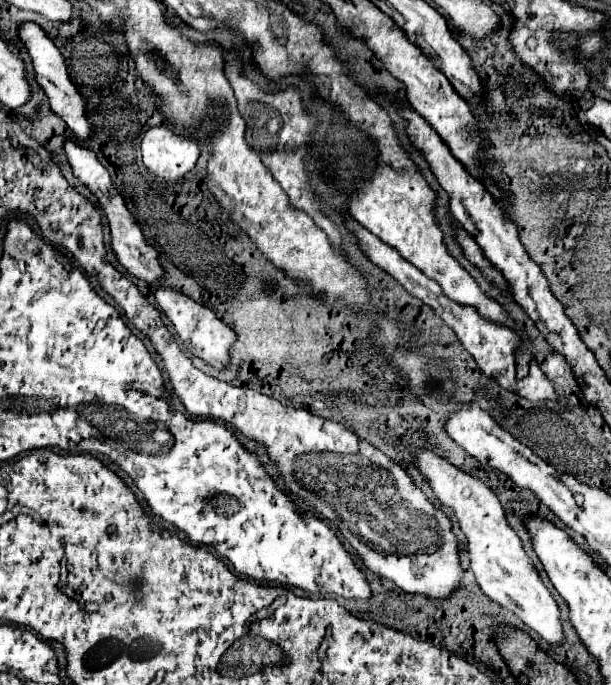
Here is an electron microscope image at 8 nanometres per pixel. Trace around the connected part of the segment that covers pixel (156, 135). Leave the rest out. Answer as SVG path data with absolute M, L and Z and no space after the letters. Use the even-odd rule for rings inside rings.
M168 126L150 128L142 138L142 158L146 170L166 182L180 180L190 172L200 156L200 146L186 136L178 136Z

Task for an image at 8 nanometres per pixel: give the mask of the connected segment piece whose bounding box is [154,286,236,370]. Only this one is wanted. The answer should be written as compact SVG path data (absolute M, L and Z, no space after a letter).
M160 286L154 292L154 298L160 306L160 310L166 314L166 318L172 322L176 334L180 336L180 340L184 342L184 346L198 358L210 362L216 370L222 370L228 364L230 358L230 346L236 340L236 334L214 314L212 308L198 304L196 300L192 300L188 294L170 288L170 286Z

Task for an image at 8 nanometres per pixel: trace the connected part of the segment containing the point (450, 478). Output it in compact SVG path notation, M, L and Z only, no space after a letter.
M418 448L414 450L412 464L416 470L424 476L424 480L430 484L432 492L436 494L438 502L444 504L454 512L458 518L460 530L468 538L468 554L470 554L470 570L476 576L476 582L480 590L504 606L506 610L514 612L528 628L538 632L544 640L550 644L562 642L562 622L558 606L548 592L548 588L542 584L538 570L534 568L532 560L522 548L522 540L514 532L514 528L508 524L502 504L498 496L480 480L466 474L464 470L450 464L446 458L436 454L430 448Z

